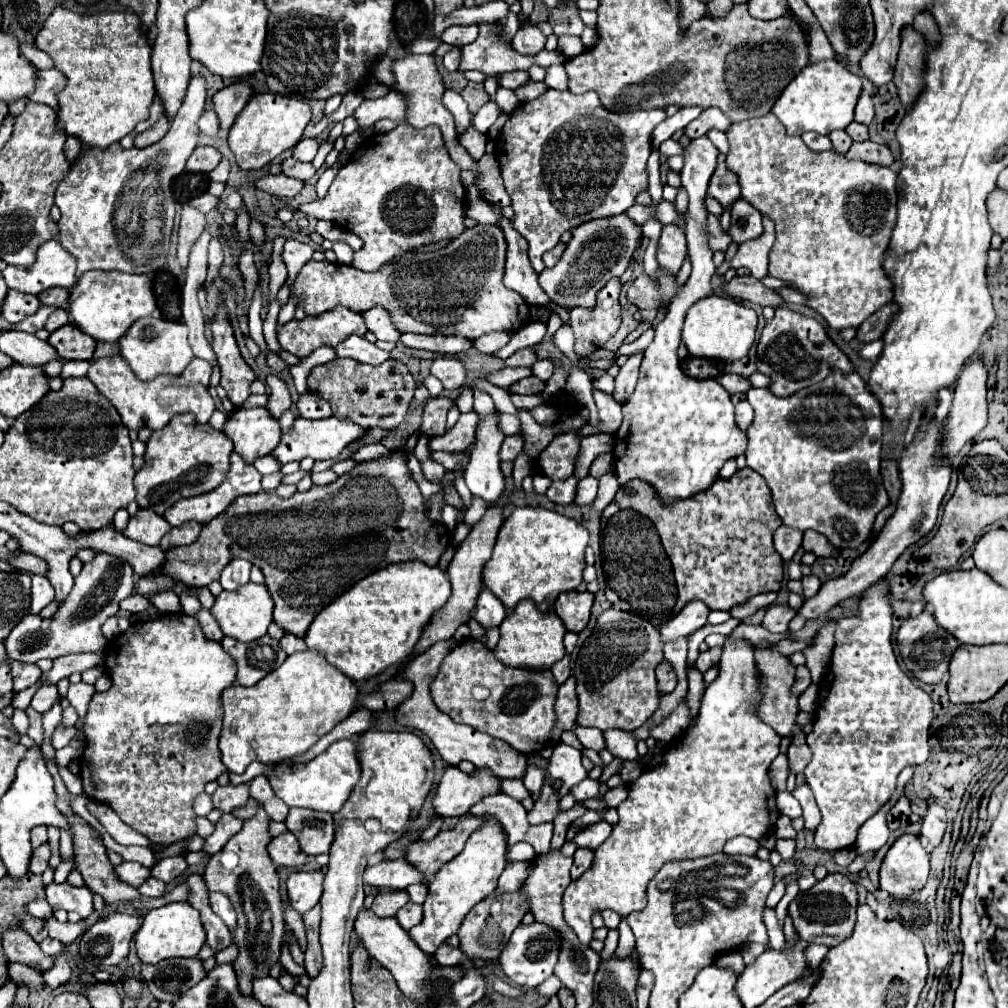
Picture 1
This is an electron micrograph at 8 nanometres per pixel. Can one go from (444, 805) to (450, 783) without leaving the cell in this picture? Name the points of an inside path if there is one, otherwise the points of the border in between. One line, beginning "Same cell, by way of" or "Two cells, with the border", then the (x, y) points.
Same cell, by way of (446, 794)

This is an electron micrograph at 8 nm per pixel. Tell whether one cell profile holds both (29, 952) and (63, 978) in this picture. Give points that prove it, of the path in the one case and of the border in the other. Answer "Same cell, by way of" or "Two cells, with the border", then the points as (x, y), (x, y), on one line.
Two cells, with the border (42, 973), (45, 973), (47, 972), (47, 970), (53, 968), (53, 966), (55, 965), (54, 957)

